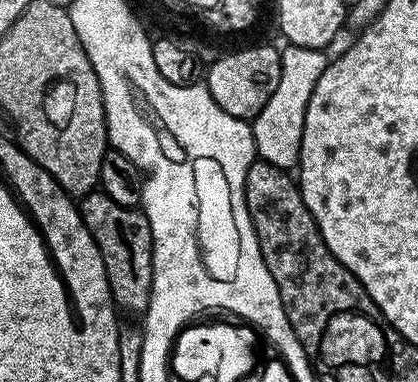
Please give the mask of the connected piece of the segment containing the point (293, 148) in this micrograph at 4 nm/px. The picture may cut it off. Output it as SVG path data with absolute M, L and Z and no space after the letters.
M289 44L281 49L280 56L280 81L276 84L276 90L269 97L264 108L252 120L251 126L257 157L274 167L290 170L298 163L300 140L303 138L304 113L307 112L308 100L311 99L316 80L320 80L330 58L323 50L300 48Z

